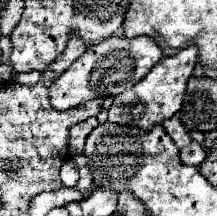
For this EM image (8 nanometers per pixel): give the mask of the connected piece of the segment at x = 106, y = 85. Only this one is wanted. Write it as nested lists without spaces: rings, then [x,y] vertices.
[[[111,36],[105,38],[99,44],[87,46],[85,54],[77,58],[69,70],[65,70],[51,86],[49,98],[55,110],[69,110],[75,108],[87,100],[93,98],[107,98],[107,96],[117,96],[129,88],[133,88],[139,80],[143,80],[149,70],[163,58],[161,48],[155,44],[153,38],[133,38],[127,40],[123,36]]]

